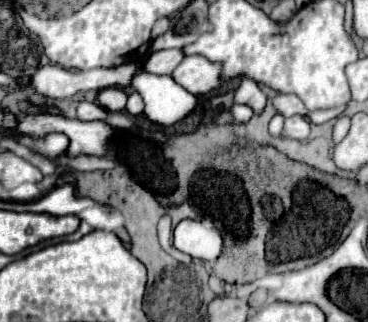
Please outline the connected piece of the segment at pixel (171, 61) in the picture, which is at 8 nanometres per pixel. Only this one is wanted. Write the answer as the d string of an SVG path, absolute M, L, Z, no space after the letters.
M165 49L165 51L157 51L153 55L147 57L147 71L155 73L155 75L171 75L175 71L175 67L183 61L185 53L181 49Z

